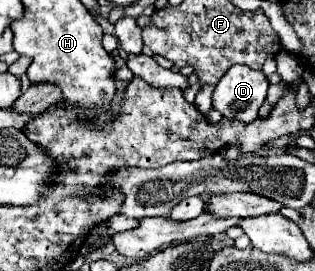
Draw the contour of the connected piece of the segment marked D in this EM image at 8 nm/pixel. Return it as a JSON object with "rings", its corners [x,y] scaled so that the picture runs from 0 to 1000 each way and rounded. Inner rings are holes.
{"rings":[[[733,244],[676,332],[676,399],[695,406],[721,443],[759,443],[790,458],[816,435],[816,406],[841,376],[848,325],[854,325],[854,303],[835,266],[790,258],[790,244]]]}

